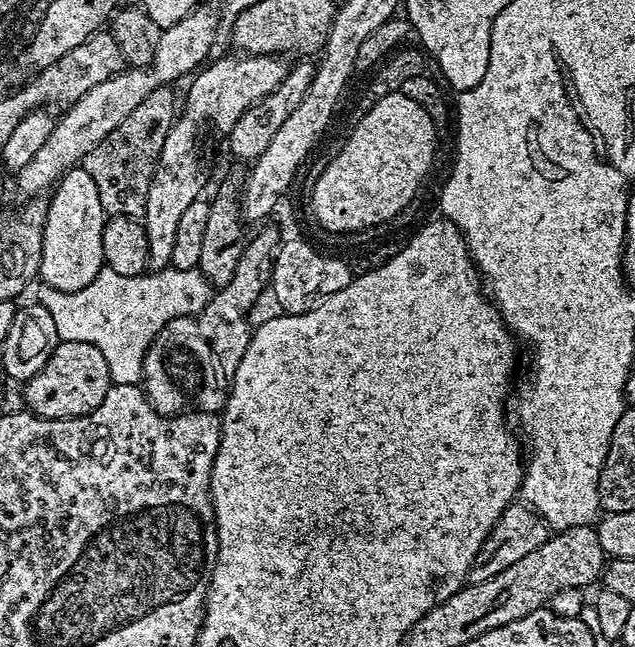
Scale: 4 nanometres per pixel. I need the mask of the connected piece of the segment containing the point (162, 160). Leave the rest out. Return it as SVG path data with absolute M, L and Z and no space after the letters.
M241 55L236 59L240 60L213 59L191 77L192 85L188 88L188 97L185 100L183 97L182 111L166 134L154 178L150 182L150 194L146 194L146 210L142 217L148 247L148 268L153 272L161 272L171 265L178 222L190 202L201 199L203 193L200 191L204 188L204 168L200 165L200 152L196 149L200 124L216 124L220 134L227 134L247 108L269 96L290 71L289 65L284 65L285 61L278 56Z

